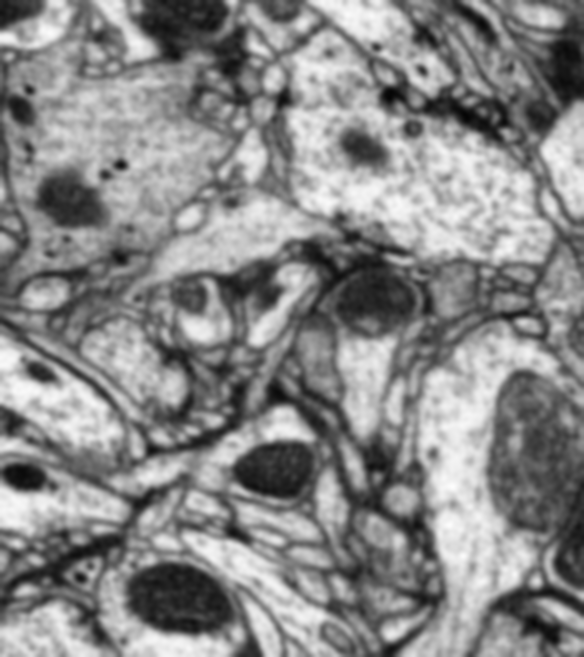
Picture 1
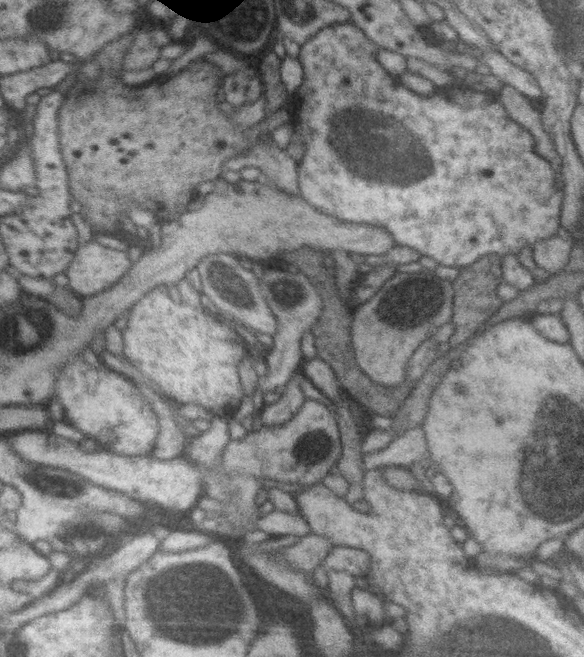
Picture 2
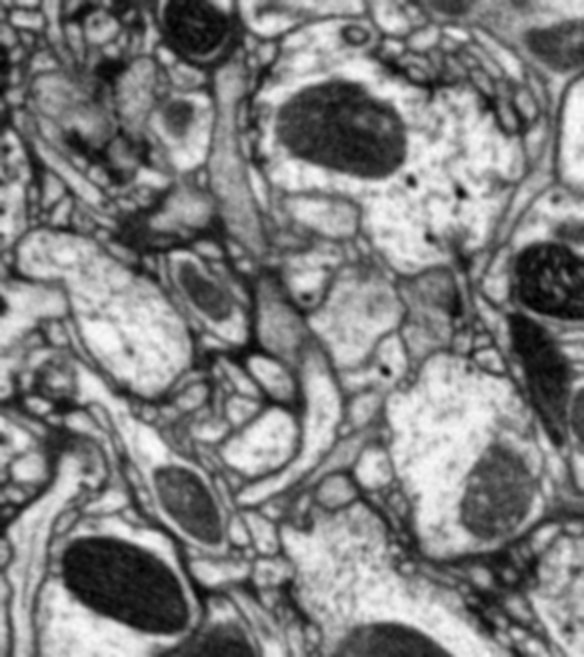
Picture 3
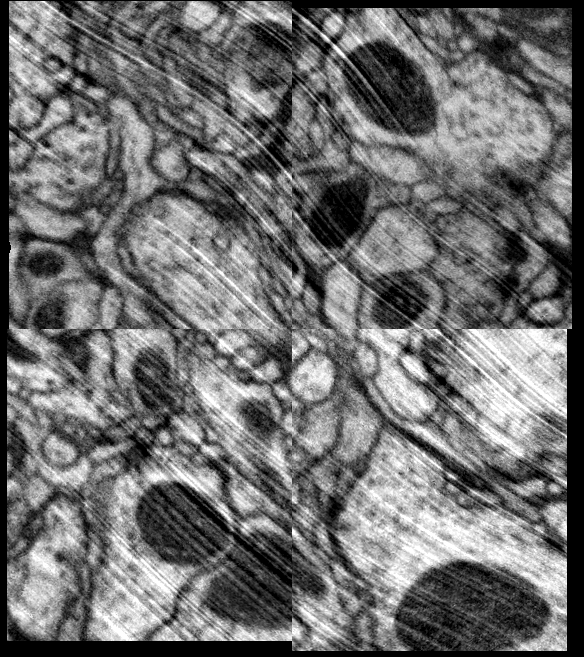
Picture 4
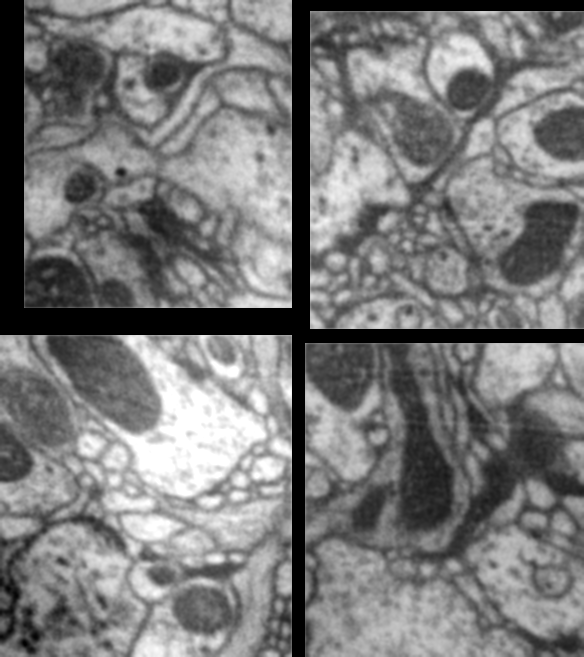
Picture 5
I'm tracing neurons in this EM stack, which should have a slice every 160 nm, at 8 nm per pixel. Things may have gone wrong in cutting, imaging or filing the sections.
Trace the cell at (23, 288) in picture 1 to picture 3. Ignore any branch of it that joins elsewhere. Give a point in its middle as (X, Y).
(126, 324)

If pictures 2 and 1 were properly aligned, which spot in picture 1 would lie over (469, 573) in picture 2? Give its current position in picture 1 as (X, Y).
(448, 607)

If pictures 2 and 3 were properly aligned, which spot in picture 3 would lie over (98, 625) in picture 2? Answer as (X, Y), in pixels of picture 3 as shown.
(22, 572)

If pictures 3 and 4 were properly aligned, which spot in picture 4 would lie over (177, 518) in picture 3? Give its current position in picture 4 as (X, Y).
(234, 446)

